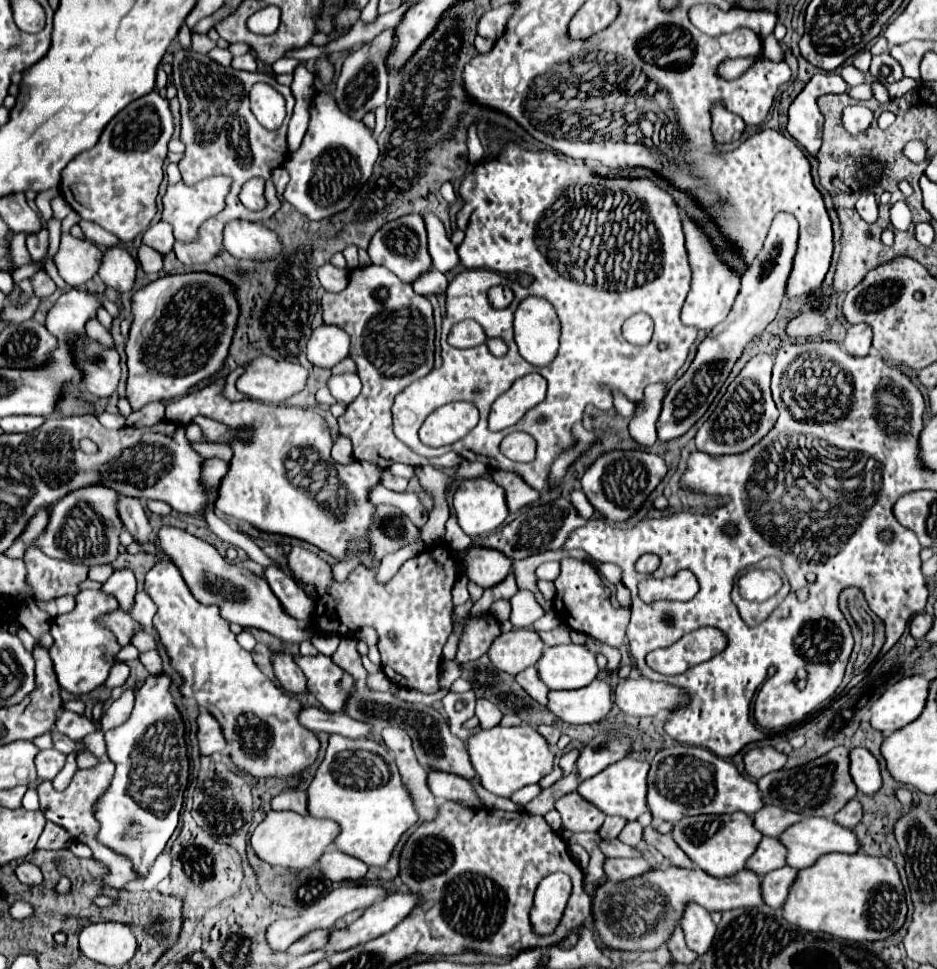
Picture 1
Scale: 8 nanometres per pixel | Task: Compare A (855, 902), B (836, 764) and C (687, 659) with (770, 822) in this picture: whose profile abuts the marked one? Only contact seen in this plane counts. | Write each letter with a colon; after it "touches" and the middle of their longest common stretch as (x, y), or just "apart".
A: apart
B: touches (786, 809)
C: apart

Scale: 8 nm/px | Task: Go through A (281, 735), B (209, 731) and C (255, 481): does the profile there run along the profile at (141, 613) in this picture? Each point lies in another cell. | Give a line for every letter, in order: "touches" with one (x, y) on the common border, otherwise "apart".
A: touches (155, 611)
B: apart
C: apart

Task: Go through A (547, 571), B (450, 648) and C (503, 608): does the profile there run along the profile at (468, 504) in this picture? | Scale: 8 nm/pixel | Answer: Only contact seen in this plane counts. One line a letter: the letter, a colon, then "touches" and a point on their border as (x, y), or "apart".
A: apart
B: apart
C: apart

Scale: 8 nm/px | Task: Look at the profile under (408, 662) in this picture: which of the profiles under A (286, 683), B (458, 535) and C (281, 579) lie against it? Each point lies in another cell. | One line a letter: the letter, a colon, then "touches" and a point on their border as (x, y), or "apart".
A: apart
B: touches (449, 549)
C: touches (314, 609)

